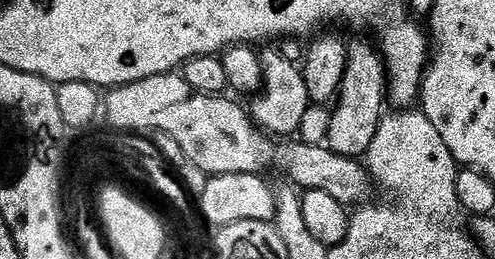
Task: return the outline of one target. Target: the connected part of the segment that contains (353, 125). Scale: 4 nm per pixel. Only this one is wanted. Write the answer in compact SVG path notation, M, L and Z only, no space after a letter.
M370 37L350 39L347 42L347 63L341 88L333 103L326 146L346 158L356 160L366 155L373 136L377 136L379 121L385 116L383 101L389 98L389 75L378 45Z

